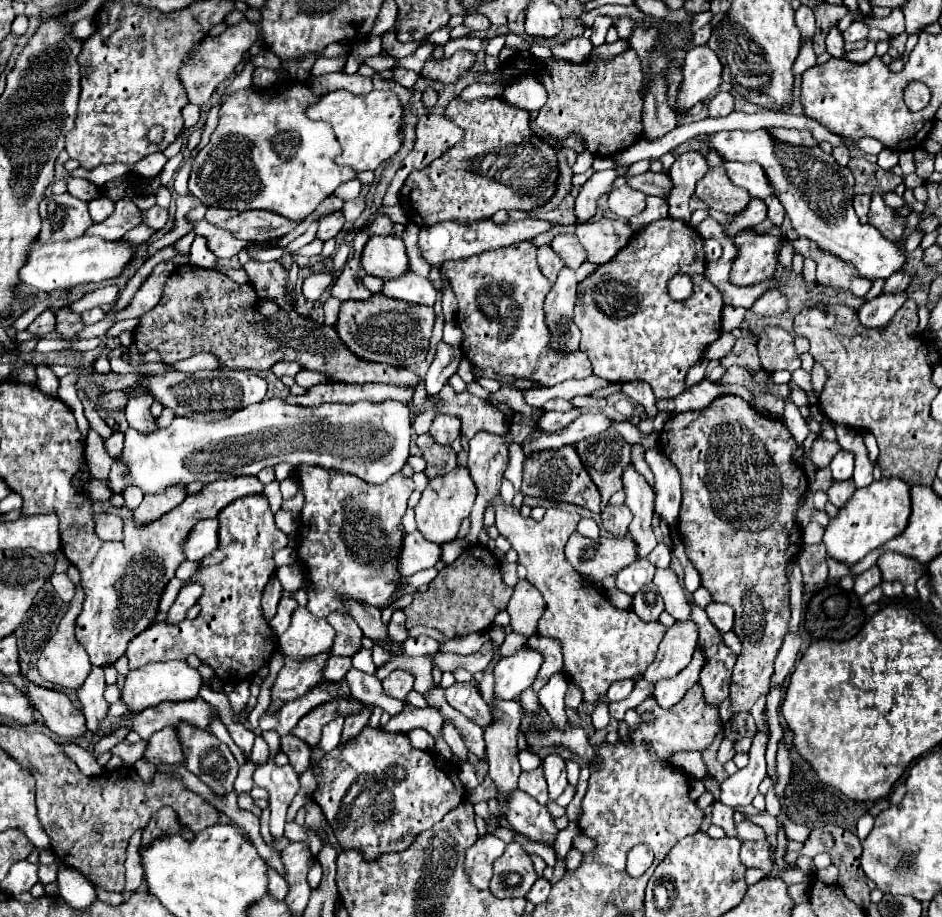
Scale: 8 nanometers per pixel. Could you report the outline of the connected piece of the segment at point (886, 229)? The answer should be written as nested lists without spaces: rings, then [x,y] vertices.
[[[875,192],[873,200],[871,200],[871,208],[869,208],[869,224],[877,224],[879,232],[889,238],[889,240],[899,240],[901,232],[905,228],[905,218],[895,216],[895,212],[885,206],[883,202],[883,194]]]

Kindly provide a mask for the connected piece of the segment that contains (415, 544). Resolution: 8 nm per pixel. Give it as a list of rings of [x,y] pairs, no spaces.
[[[417,530],[403,538],[403,550],[395,560],[399,576],[413,576],[415,572],[427,570],[439,562],[439,544],[425,540]]]

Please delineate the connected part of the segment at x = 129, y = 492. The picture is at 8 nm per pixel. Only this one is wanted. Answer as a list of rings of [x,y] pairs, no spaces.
[[[129,486],[129,488],[123,492],[123,498],[125,498],[125,508],[133,510],[133,508],[137,508],[137,506],[141,504],[143,492],[141,492],[139,488],[135,488],[135,486]]]

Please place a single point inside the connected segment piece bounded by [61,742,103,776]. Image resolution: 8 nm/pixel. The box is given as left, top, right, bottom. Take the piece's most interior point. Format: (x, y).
(85, 761)

